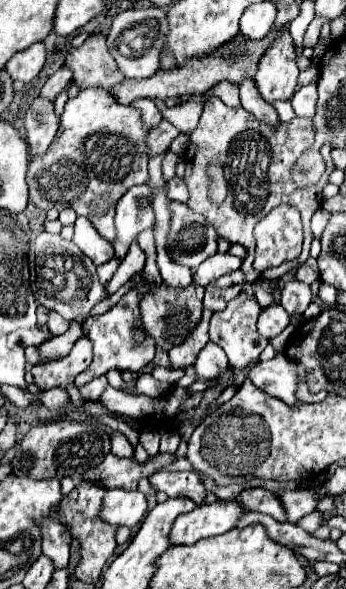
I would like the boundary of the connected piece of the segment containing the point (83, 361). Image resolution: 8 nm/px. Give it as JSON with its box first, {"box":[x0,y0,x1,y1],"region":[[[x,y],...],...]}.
{"box":[31,335,92,390],"region":[[[82,335],[66,357],[33,366],[33,370],[31,370],[33,382],[43,390],[49,390],[55,386],[67,388],[69,384],[73,384],[77,374],[81,374],[89,368],[92,359],[92,342],[88,337]]]}

